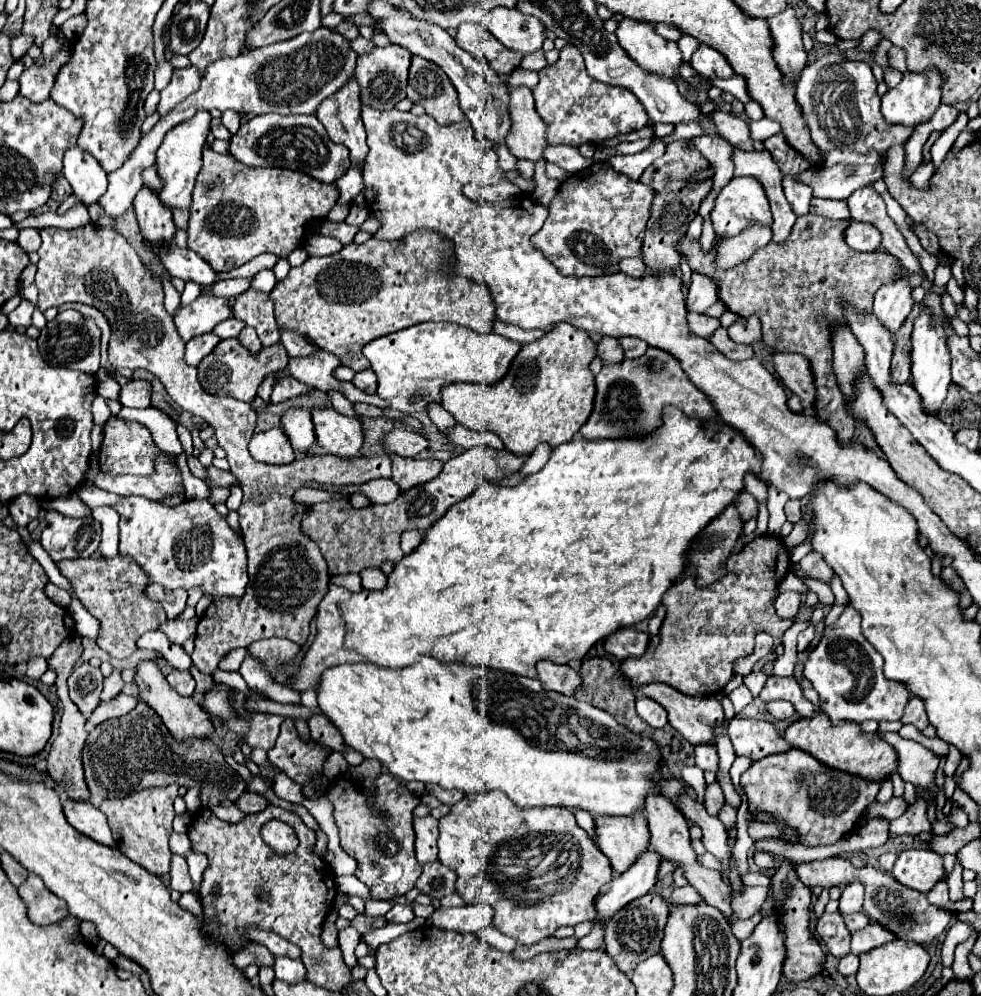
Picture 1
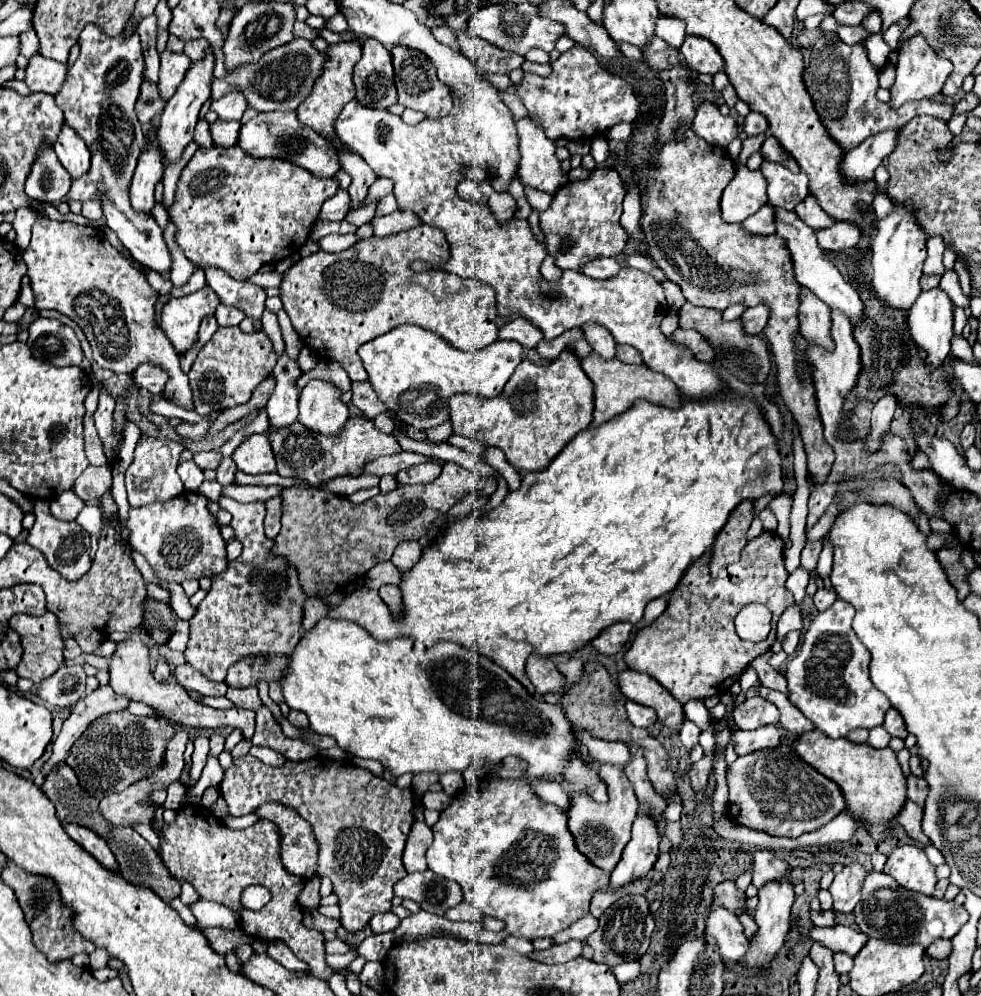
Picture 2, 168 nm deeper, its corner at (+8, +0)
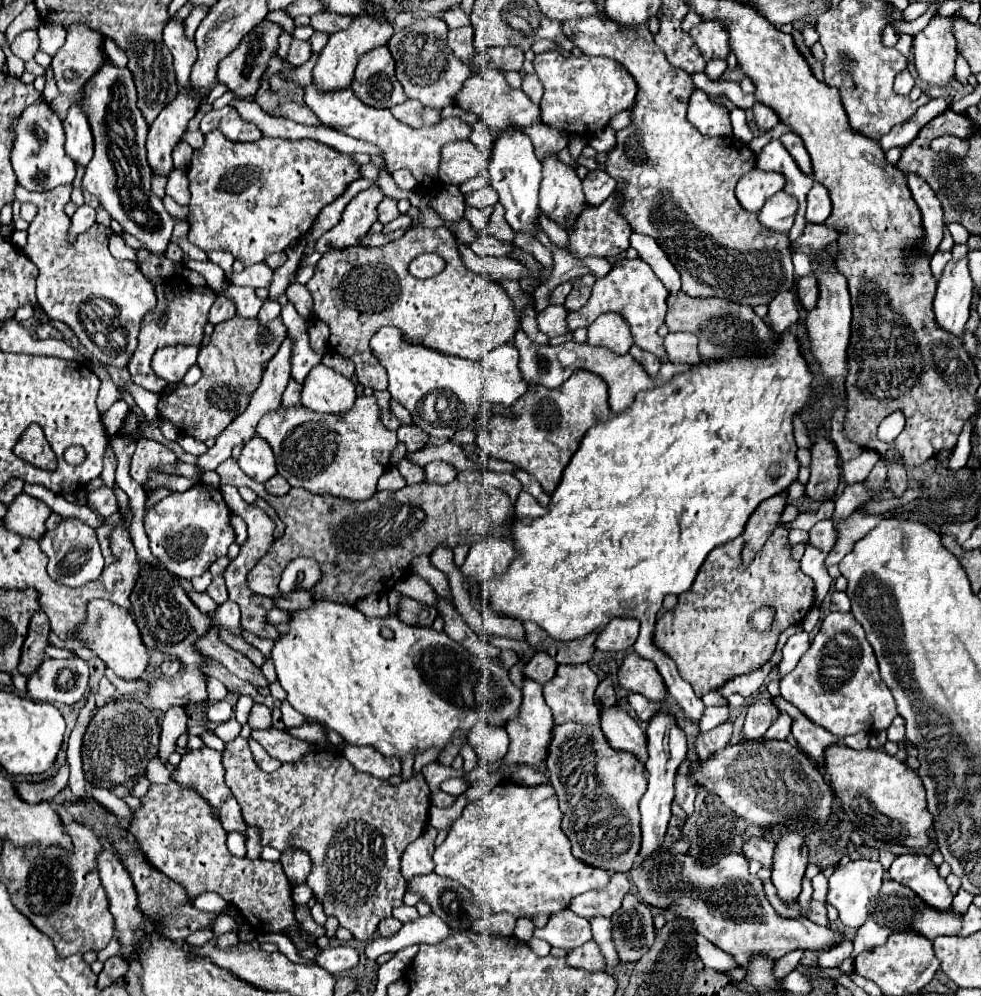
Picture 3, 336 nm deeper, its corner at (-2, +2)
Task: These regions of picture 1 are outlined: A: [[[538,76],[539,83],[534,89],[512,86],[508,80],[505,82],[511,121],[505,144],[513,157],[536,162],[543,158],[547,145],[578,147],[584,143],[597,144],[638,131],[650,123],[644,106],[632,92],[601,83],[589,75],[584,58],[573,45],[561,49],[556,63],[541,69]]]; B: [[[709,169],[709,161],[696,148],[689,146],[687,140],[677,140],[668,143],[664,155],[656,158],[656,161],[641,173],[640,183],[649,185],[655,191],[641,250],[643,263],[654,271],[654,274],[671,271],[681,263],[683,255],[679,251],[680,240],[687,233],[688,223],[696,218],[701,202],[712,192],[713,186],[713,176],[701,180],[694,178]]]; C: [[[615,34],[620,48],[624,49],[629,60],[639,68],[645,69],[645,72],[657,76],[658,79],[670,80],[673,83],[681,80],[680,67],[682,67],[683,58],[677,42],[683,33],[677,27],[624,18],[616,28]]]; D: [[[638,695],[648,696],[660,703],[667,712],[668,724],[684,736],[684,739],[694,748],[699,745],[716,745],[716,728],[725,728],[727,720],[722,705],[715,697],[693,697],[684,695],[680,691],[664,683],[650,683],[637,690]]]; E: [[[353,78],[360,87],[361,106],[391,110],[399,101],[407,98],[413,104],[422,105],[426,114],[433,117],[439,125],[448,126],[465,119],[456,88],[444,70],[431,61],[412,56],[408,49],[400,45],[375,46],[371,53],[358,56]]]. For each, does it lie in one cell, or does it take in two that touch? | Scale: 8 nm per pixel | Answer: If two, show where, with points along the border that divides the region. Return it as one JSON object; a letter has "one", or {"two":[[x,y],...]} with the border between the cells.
{"A":{"two":[[532,89],[534,108],[543,121],[547,144]]},"B":"one","C":{"two":[[654,24],[653,27],[659,34],[676,42]]},"D":"one","E":{"two":[[413,56],[410,59],[406,81],[405,91],[407,97]]}}

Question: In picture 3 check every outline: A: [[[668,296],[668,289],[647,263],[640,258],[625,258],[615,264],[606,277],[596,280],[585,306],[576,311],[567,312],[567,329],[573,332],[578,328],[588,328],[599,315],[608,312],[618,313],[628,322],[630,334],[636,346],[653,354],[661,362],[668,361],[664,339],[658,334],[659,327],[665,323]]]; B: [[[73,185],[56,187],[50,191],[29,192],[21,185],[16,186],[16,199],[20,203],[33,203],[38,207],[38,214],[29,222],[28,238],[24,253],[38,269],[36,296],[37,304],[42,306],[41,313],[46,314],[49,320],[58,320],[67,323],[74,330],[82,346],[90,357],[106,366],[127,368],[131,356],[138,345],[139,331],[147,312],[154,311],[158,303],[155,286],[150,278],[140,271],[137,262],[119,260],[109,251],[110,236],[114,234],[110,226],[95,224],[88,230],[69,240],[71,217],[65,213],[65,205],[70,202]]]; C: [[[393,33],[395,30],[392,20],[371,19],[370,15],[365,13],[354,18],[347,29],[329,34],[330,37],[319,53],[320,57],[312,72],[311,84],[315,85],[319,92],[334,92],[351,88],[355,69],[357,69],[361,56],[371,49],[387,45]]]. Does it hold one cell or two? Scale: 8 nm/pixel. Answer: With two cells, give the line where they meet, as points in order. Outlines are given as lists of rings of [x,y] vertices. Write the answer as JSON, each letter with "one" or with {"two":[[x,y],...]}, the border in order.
{"A":"one","B":"one","C":"one"}

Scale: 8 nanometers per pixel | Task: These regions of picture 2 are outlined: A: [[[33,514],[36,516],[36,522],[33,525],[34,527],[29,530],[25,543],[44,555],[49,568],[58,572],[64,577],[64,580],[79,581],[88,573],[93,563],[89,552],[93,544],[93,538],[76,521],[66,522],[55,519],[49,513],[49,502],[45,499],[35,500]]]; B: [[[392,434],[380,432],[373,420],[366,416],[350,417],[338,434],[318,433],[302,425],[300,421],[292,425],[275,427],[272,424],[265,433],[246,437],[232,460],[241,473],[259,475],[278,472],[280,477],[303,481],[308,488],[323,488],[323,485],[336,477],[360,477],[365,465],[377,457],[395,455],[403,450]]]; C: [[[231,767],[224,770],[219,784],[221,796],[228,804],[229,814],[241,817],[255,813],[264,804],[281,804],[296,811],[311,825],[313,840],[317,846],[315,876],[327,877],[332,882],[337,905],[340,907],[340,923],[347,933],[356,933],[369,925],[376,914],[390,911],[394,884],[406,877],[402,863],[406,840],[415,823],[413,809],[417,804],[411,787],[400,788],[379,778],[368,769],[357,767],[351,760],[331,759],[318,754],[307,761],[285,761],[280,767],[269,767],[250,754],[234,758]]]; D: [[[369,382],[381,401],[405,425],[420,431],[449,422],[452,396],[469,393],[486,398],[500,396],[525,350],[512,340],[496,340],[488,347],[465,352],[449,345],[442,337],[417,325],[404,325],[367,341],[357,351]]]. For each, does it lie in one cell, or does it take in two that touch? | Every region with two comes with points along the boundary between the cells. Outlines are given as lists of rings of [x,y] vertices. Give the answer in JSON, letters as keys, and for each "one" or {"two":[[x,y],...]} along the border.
{"A":"one","B":{"two":[[267,432],[268,444],[273,452],[276,471]]},"C":"one","D":"one"}

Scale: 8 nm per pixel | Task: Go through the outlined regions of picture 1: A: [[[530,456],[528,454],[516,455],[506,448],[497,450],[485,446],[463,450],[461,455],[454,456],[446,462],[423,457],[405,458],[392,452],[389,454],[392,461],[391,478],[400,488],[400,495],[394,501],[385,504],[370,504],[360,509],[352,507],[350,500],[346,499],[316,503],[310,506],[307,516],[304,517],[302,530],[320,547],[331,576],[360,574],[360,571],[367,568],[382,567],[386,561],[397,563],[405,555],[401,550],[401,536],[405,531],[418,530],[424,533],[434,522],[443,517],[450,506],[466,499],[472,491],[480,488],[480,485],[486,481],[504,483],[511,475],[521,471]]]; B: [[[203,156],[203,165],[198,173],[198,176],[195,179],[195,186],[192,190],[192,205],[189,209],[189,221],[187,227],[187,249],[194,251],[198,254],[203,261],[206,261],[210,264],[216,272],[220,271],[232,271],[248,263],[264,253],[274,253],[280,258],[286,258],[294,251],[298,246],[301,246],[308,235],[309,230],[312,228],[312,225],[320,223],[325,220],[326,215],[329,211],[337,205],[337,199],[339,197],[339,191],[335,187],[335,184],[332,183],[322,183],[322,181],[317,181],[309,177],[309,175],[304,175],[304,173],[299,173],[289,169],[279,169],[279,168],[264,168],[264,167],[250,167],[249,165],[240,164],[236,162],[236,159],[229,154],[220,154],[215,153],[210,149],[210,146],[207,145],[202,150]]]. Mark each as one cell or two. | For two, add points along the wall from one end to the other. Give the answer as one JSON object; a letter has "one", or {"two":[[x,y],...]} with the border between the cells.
{"A":{"two":[[444,462],[439,473],[433,478],[400,492]]},"B":"one"}

